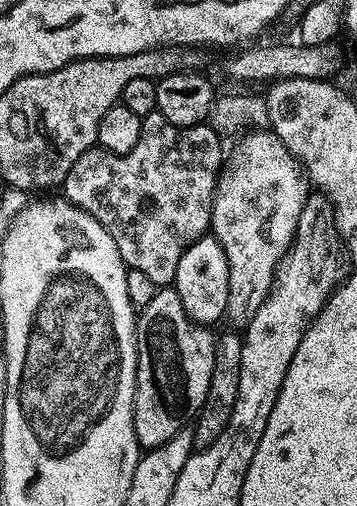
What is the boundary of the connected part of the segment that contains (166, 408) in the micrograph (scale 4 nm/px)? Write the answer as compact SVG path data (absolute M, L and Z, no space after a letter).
M161 288L157 295L136 315L137 323L137 387L133 401L133 427L137 445L152 448L167 444L175 432L186 429L201 410L211 384L211 368L215 368L217 338L214 331L200 322L192 322L179 300L176 289Z

